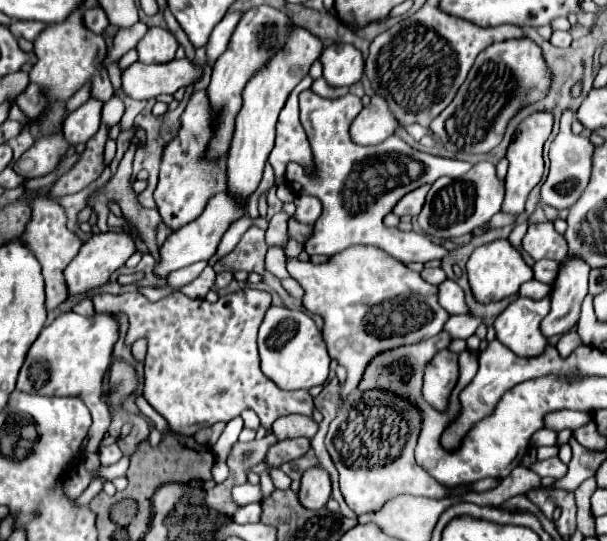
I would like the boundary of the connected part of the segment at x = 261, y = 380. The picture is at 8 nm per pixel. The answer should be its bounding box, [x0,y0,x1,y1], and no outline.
[91,290,313,436]

